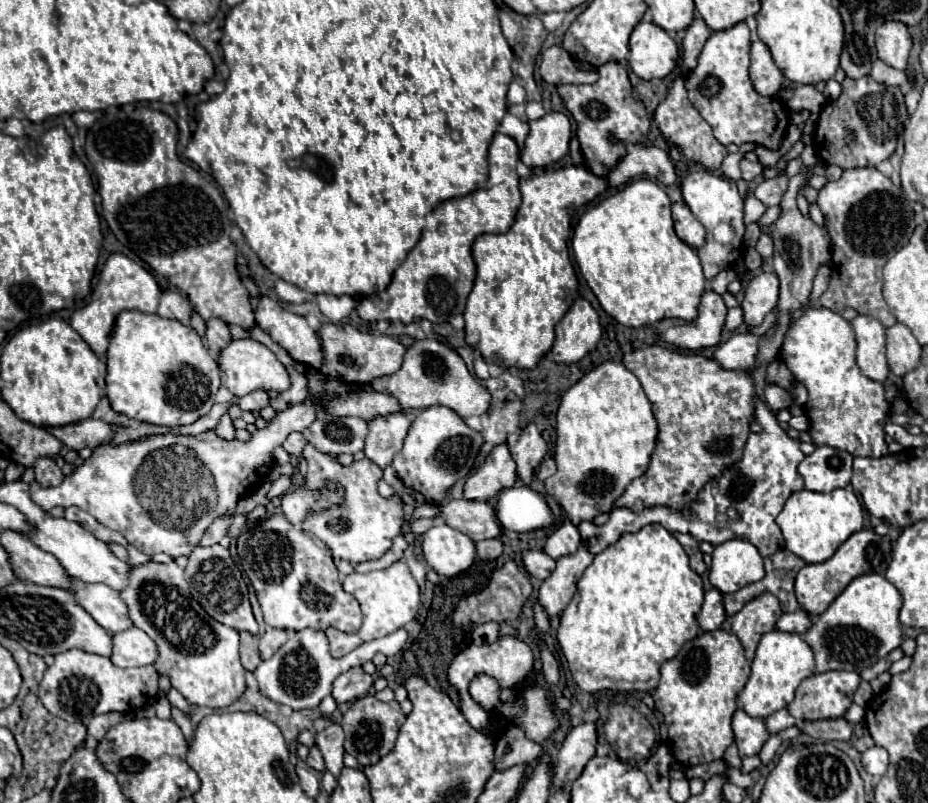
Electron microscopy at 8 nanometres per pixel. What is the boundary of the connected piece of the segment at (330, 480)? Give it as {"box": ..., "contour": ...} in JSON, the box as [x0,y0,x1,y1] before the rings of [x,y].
{"box":[303,444,403,564],"contour":[[[313,444],[305,446],[303,456],[309,464],[309,472],[305,476],[309,490],[325,490],[329,484],[335,484],[345,492],[341,504],[309,514],[303,522],[303,530],[323,540],[339,560],[359,564],[363,560],[381,558],[391,548],[393,538],[401,532],[403,526],[403,500],[399,496],[383,498],[377,492],[377,482],[381,480],[383,470],[367,458],[349,466],[341,466],[329,454],[319,454]]]}

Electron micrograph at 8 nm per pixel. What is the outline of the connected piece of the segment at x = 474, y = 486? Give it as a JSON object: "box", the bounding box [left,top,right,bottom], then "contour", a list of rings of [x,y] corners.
{"box":[465,444,517,502],"contour":[[[499,444],[487,456],[485,464],[467,478],[465,482],[465,498],[487,502],[495,498],[503,488],[511,488],[517,480],[515,462],[509,454],[507,444]]]}

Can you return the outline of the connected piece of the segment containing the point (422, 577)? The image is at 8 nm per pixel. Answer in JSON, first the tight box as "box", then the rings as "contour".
{"box":[401,544,427,592],"contour":[[[413,544],[405,550],[405,554],[403,554],[403,558],[401,558],[401,560],[409,566],[411,574],[415,576],[415,580],[419,582],[419,588],[421,592],[423,592],[427,582],[427,566],[425,566],[417,556],[415,556],[415,546],[413,546]]]}

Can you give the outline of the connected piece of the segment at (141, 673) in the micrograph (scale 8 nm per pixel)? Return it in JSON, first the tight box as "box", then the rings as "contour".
{"box":[39,650,159,722],"contour":[[[67,650],[57,654],[55,662],[45,670],[39,684],[39,698],[51,714],[67,722],[85,722],[91,716],[105,712],[129,712],[143,708],[155,700],[159,690],[157,682],[159,672],[153,666],[119,668],[105,656],[83,650]]]}

